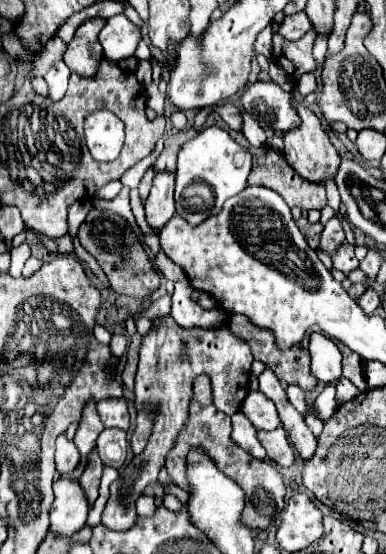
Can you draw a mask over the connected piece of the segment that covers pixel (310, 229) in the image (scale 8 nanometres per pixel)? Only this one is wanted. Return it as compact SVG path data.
M301 217L301 219L297 221L297 225L299 225L301 233L305 235L309 247L311 247L311 249L317 249L317 247L319 247L319 235L321 235L321 231L323 231L323 225L321 225L321 223L309 223L307 217Z

